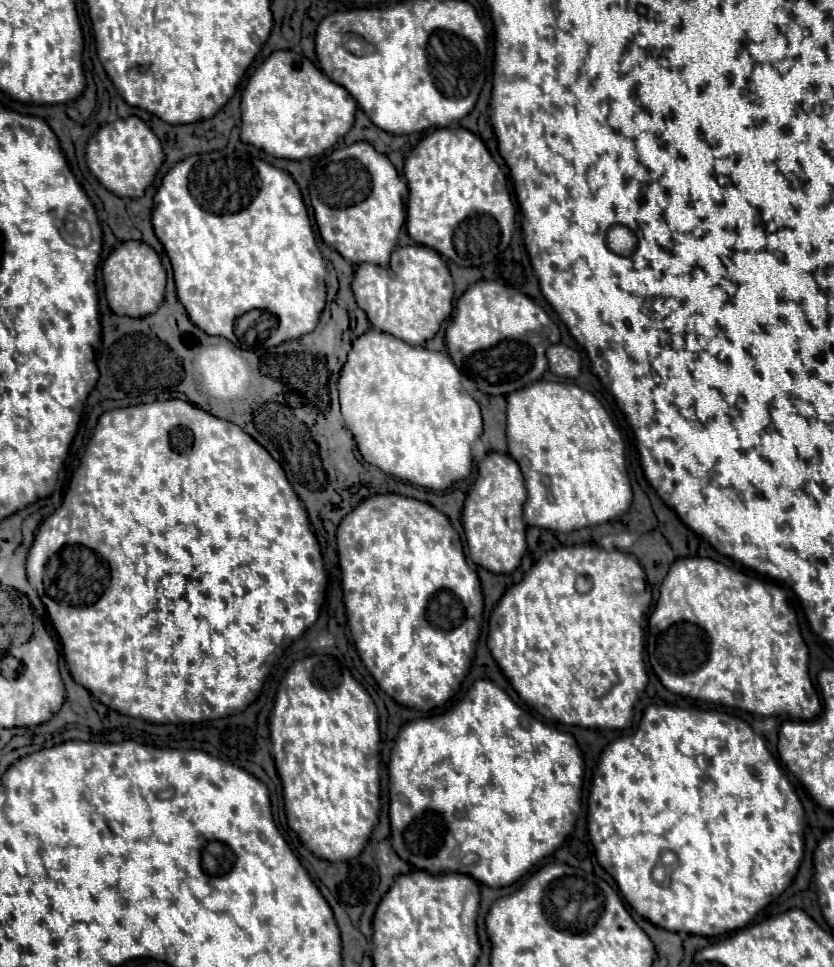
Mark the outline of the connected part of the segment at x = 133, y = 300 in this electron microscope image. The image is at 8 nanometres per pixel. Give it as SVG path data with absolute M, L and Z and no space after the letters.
M128 240L122 242L118 248L114 248L114 252L102 264L102 280L104 280L108 304L118 316L138 318L152 314L156 312L158 304L164 300L166 270L162 266L158 252L146 242Z

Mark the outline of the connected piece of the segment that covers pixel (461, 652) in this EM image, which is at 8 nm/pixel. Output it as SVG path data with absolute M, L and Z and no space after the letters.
M372 496L340 522L336 540L346 618L364 666L398 704L416 710L444 706L470 668L484 606L478 574L468 566L462 542L448 518L414 498Z

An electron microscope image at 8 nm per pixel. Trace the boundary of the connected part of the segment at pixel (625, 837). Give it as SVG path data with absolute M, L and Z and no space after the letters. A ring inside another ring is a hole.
M650 705L642 716L642 722L638 724L638 732L617 738L602 753L600 764L594 774L592 790L588 794L590 840L596 848L596 858L600 866L616 880L620 894L640 916L672 932L700 934L706 937L716 937L727 932L730 934L738 928L751 924L764 906L768 906L774 898L778 898L788 888L800 866L804 854L804 834L802 834L804 808L793 788L782 766L779 766L778 761L766 750L764 740L742 718L730 716L726 712L710 712L697 708L682 709L673 705ZM664 850L672 850L678 856L678 868L674 870L674 876L670 876L668 884L656 884L656 880L652 878L652 868L656 866L658 856Z

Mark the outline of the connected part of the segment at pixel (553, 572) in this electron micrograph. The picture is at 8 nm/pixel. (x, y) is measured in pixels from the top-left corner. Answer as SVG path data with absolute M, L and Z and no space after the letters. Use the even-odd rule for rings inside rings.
M584 544L584 546L558 546L554 550L550 550L548 554L544 554L534 566L532 570L512 588L508 588L504 592L504 596L500 598L500 602L496 604L492 616L490 616L490 632L488 632L488 648L494 656L494 660L498 662L498 666L502 668L502 672L506 674L506 678L510 680L510 684L514 686L514 690L518 692L518 696L532 706L538 714L542 714L548 720L556 720L562 724L570 724L570 726L582 726L582 728L628 728L630 720L632 720L632 708L634 702L638 698L638 694L646 688L648 684L648 676L644 670L643 654L645 650L644 632L647 611L652 604L651 588L644 578L644 570L642 566L628 554L620 552L620 550L604 550L592 544ZM578 576L588 576L592 580L592 590L586 594L580 594L576 590L576 578Z

